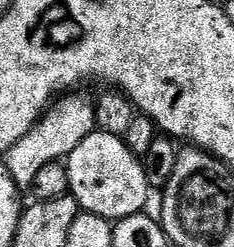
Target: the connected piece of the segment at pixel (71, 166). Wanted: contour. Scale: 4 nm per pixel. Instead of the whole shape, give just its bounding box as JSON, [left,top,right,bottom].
[64,130,152,222]

